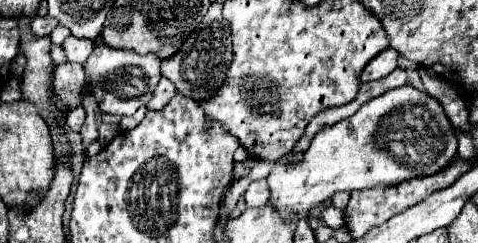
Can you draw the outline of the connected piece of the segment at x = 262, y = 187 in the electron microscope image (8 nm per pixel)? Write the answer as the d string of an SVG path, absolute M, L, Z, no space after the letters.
M258 180L252 182L244 194L246 204L266 204L270 200L270 188L266 180Z

